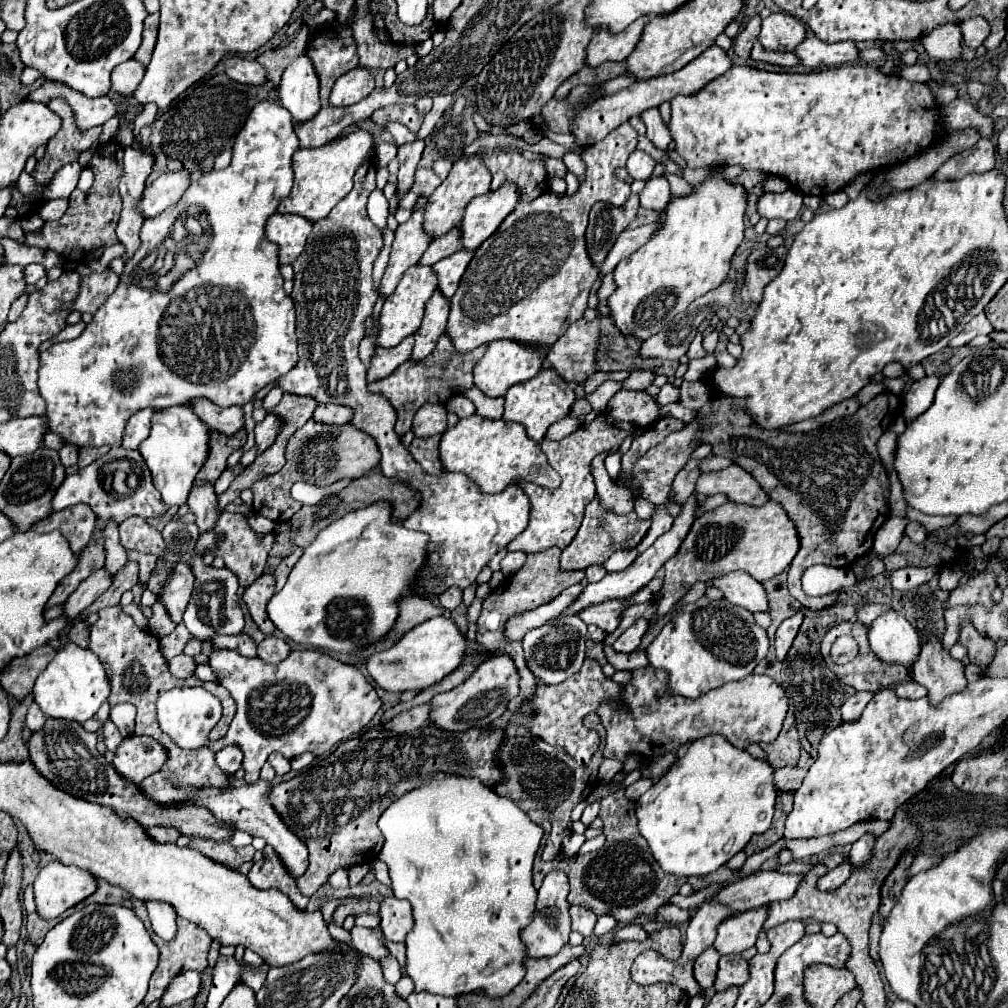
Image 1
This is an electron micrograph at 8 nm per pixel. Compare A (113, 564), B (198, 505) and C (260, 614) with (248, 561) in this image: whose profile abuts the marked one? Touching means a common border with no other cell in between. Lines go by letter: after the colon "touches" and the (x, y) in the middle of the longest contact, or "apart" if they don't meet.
A: apart
B: touches (213, 527)
C: touches (254, 580)

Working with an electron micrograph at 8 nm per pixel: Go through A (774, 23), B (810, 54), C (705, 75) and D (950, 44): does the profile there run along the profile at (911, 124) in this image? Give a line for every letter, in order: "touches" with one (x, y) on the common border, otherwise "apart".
A: apart
B: touches (837, 65)
C: touches (704, 86)
D: apart

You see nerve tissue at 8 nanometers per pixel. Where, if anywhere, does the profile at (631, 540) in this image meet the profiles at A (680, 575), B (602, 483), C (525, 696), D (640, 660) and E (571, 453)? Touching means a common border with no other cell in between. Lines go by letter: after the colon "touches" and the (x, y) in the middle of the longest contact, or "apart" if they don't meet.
A: apart
B: touches (611, 511)
C: touches (565, 569)
D: apart
E: touches (581, 521)

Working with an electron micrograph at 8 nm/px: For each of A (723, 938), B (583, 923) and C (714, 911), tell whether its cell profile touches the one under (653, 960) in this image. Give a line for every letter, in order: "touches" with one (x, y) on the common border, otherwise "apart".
A: apart
B: apart
C: touches (685, 961)

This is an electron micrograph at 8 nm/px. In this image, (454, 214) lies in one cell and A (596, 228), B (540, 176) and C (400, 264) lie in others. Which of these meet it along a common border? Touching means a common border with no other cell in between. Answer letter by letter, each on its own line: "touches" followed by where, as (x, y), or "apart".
A: apart
B: touches (488, 169)
C: touches (423, 224)

